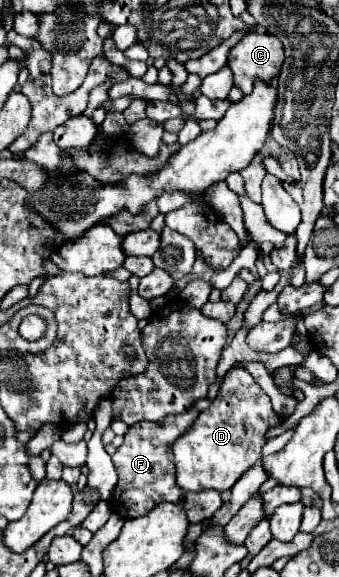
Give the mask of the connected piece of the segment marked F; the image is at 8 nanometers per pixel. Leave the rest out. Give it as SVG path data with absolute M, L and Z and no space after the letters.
M189 409L189 413L179 413L177 417L167 417L165 421L141 421L133 427L129 427L129 433L125 435L123 445L115 451L113 463L119 473L119 483L113 489L111 495L111 511L117 513L123 519L143 517L147 515L155 505L159 503L177 503L185 509L189 523L201 523L213 517L213 513L223 505L221 495L217 491L205 491L205 493L187 493L183 491L175 481L175 463L171 445L177 437L189 431L199 411Z

